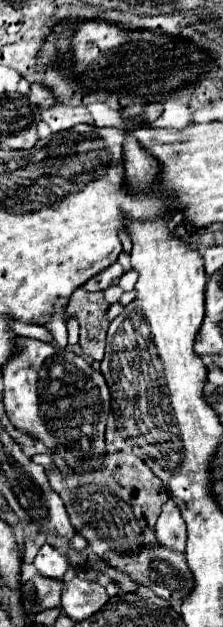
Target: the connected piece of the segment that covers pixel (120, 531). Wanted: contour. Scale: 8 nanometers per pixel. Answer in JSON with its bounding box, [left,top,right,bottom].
[47,451,193,601]

